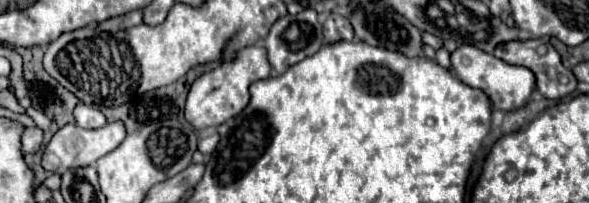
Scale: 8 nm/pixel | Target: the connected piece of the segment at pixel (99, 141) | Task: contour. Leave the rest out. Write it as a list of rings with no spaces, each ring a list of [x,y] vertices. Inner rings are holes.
[[[120,121],[106,123],[100,129],[82,129],[76,125],[64,125],[46,145],[44,155],[42,155],[42,167],[58,175],[64,175],[66,171],[74,171],[78,167],[88,167],[94,161],[98,161],[102,155],[108,155],[110,151],[114,151],[122,143],[124,137],[126,137],[126,129]]]

